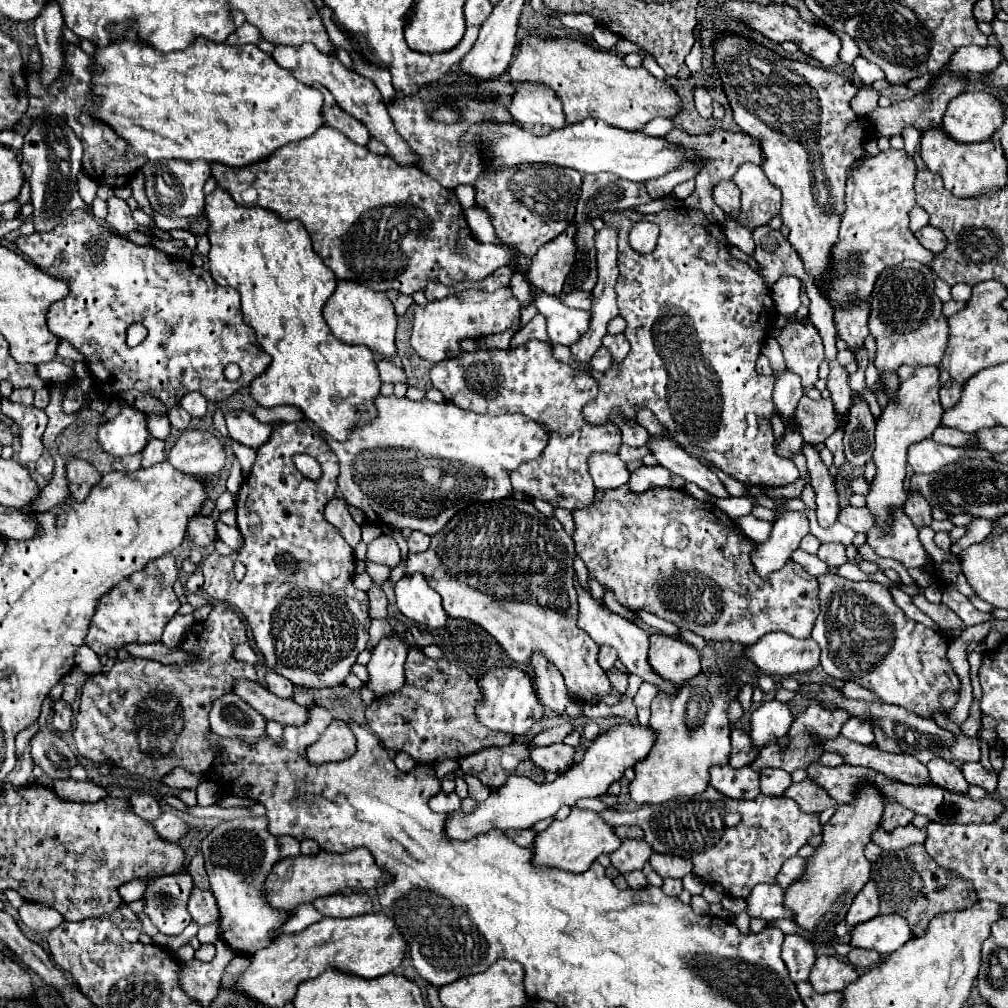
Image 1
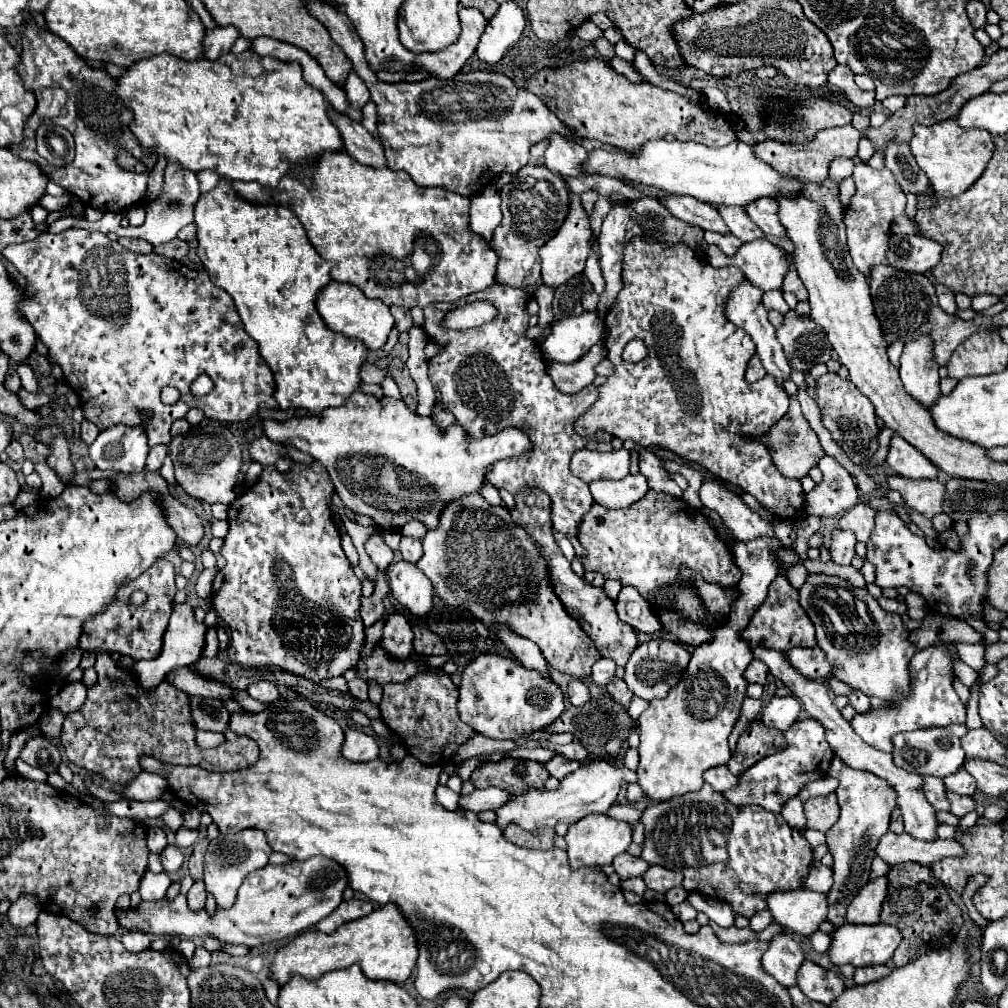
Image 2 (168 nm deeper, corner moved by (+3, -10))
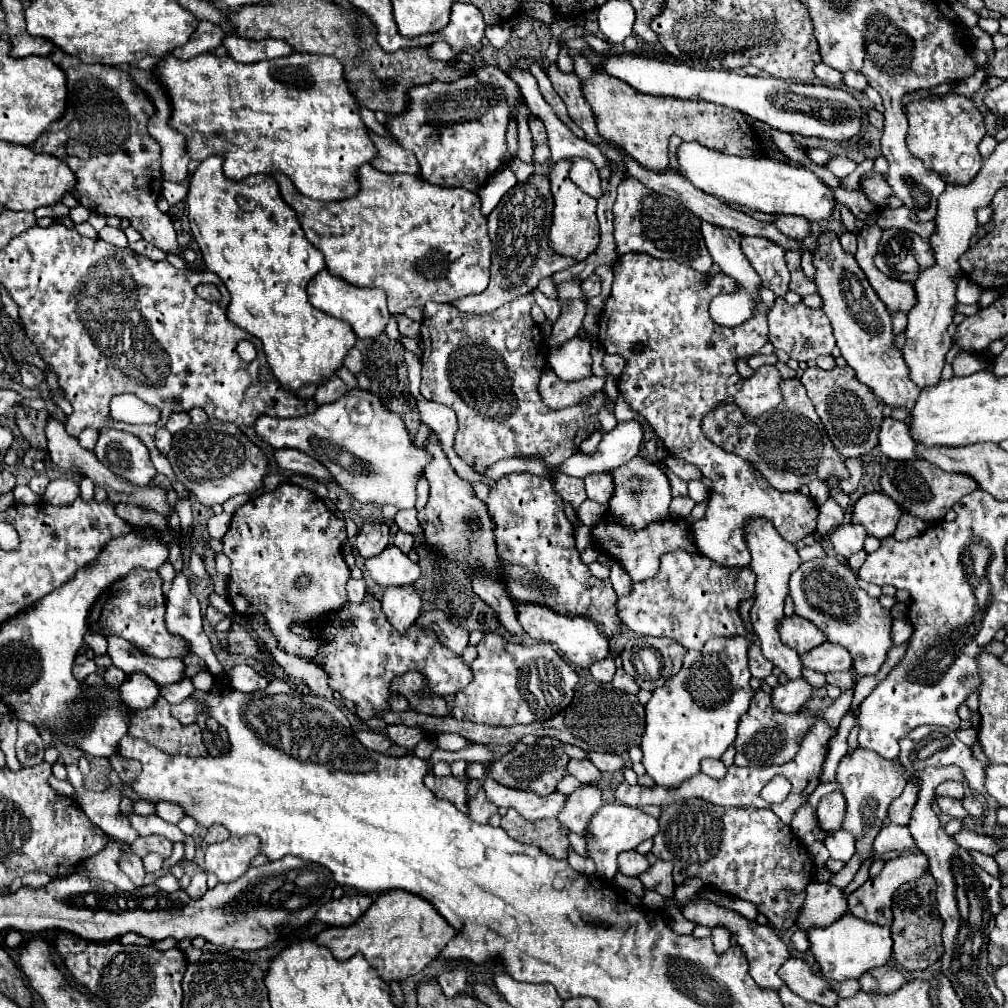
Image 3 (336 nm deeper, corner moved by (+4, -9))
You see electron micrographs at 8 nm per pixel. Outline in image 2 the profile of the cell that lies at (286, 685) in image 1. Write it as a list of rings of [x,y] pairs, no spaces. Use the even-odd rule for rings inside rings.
[[[260,680],[260,682],[254,682],[248,686],[248,694],[254,698],[254,700],[260,700],[264,704],[270,704],[270,702],[276,702],[280,698],[280,692],[278,688],[272,684],[272,682],[266,682],[266,680]]]

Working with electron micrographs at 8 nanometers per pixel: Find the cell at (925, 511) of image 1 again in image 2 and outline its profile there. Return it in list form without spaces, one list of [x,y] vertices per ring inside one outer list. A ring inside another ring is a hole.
[[[888,474],[886,482],[892,490],[898,490],[902,494],[908,508],[918,510],[928,518],[942,512],[942,494],[946,494],[946,486],[942,482],[910,480],[910,478],[902,478],[900,474]]]

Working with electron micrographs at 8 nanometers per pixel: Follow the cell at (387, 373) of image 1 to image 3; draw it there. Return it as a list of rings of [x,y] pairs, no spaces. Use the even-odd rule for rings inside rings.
[[[351,349],[349,353],[347,353],[347,357],[345,357],[345,367],[353,373],[353,375],[357,375],[357,373],[361,373],[363,369],[365,369],[365,363],[363,363],[363,355],[359,353],[359,349]]]

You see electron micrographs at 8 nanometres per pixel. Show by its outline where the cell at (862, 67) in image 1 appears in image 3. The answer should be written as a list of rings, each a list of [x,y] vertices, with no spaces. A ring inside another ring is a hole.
[[[847,71],[845,73],[845,85],[855,89],[855,91],[865,91],[867,87],[867,79],[861,75],[861,73],[855,73],[855,71]]]

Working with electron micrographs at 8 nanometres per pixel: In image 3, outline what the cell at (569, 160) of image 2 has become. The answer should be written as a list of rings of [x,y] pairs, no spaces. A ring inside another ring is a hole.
[[[571,157],[571,169],[569,169],[571,181],[581,187],[587,195],[599,199],[603,195],[603,189],[599,185],[599,171],[593,165],[593,161],[583,157]]]

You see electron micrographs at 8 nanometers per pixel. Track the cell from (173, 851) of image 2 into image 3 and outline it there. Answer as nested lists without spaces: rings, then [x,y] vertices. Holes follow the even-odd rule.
[[[149,853],[147,857],[143,857],[143,865],[145,865],[145,871],[147,873],[155,873],[155,871],[159,871],[161,867],[163,867],[163,857],[157,857],[157,855],[153,855],[153,853]]]

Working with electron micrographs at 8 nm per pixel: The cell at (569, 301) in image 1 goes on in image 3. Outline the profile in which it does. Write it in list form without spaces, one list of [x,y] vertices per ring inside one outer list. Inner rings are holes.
[[[591,275],[589,279],[585,279],[585,281],[581,283],[581,291],[583,291],[585,299],[597,297],[597,295],[601,293],[601,281],[599,281],[599,277],[597,277],[597,275]]]

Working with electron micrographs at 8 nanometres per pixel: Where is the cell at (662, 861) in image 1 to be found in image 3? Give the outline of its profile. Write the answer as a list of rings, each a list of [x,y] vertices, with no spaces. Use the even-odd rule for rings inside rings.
[[[657,859],[657,863],[653,863],[645,873],[641,873],[639,879],[645,885],[645,889],[653,889],[667,899],[673,897],[675,883],[673,883],[673,865],[669,865],[669,861]]]

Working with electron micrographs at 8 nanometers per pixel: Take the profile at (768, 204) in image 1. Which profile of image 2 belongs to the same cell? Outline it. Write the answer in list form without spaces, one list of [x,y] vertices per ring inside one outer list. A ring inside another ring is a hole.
[[[772,198],[756,200],[750,206],[746,206],[746,214],[752,218],[756,226],[762,228],[766,236],[778,236],[778,238],[786,236],[784,226],[778,222],[778,202],[776,200]]]

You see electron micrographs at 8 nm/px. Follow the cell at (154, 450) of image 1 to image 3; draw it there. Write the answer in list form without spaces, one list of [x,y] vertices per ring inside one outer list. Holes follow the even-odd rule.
[[[159,429],[157,431],[157,435],[155,435],[155,445],[157,445],[157,449],[159,449],[159,453],[161,455],[167,455],[169,453],[169,449],[171,449],[171,433],[167,431],[167,429]]]

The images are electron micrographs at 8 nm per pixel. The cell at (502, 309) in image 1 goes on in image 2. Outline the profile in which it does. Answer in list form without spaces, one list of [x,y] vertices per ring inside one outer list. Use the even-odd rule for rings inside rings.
[[[472,302],[472,304],[466,304],[466,306],[460,306],[456,308],[454,312],[450,312],[444,320],[444,326],[448,328],[456,328],[456,330],[462,330],[462,328],[474,328],[474,326],[482,326],[490,320],[494,320],[496,316],[496,310],[490,302]]]

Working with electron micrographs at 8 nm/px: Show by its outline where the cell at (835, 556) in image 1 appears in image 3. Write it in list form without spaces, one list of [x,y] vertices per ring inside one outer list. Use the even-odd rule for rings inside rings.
[[[851,523],[839,525],[829,535],[829,539],[841,559],[849,559],[853,553],[857,553],[863,547],[865,537],[867,537],[865,529],[861,529],[861,525],[851,525]]]

